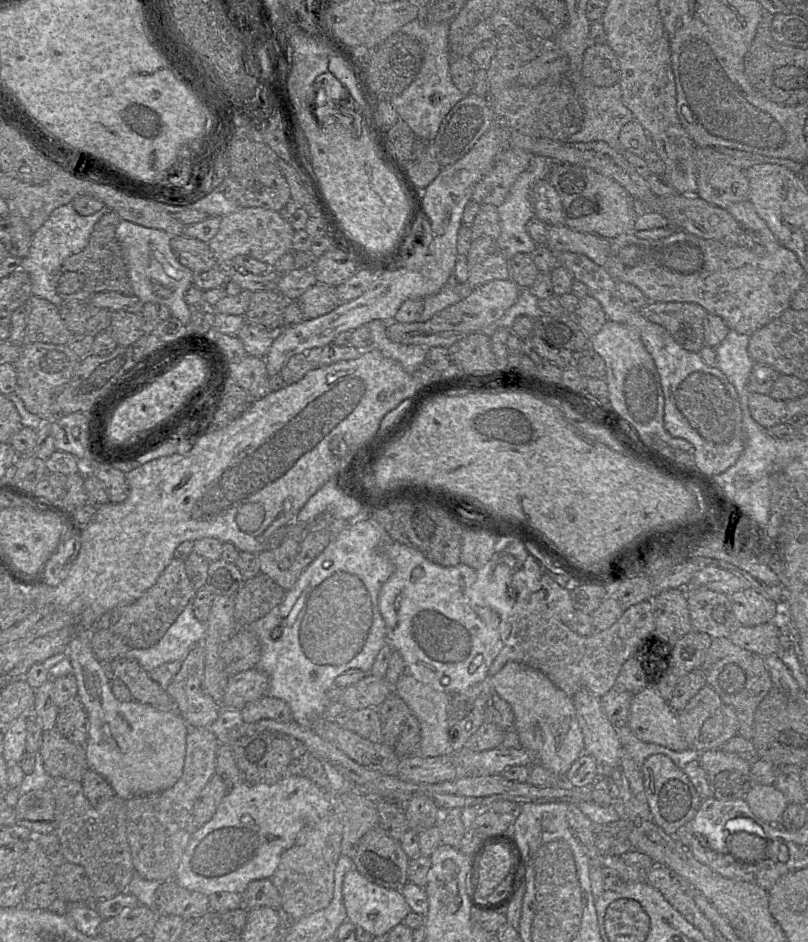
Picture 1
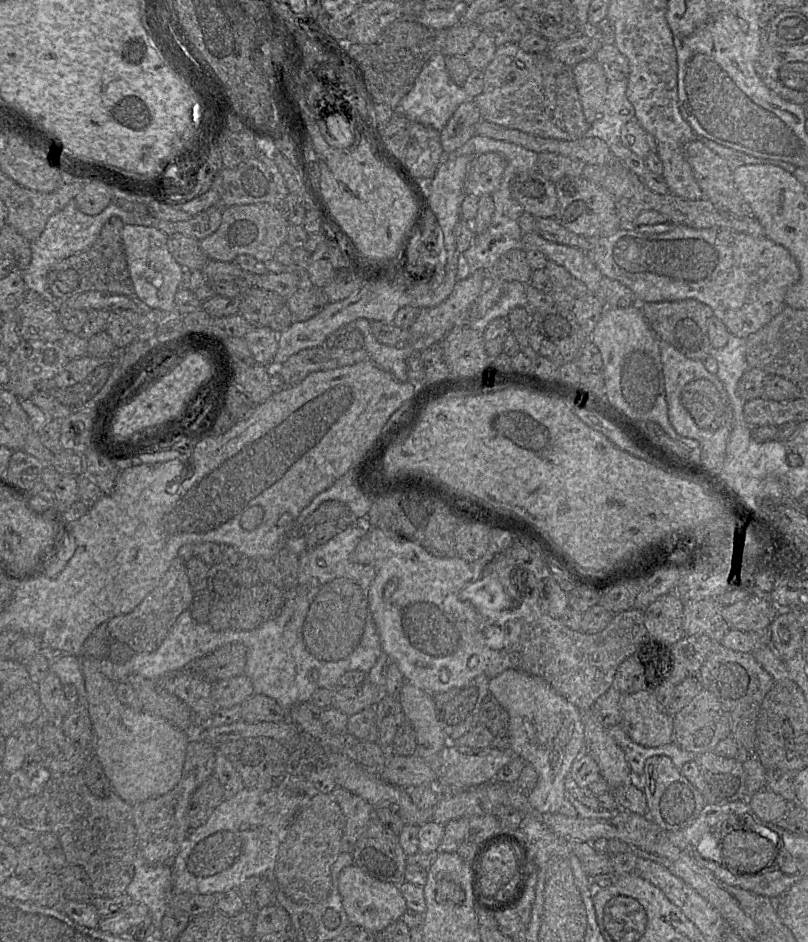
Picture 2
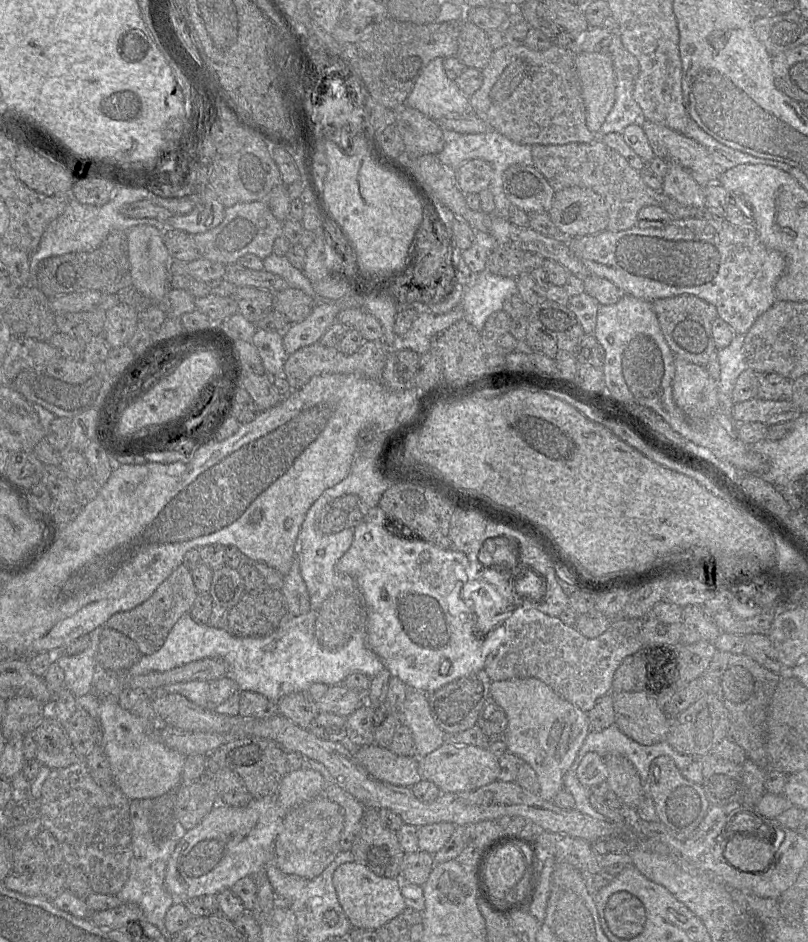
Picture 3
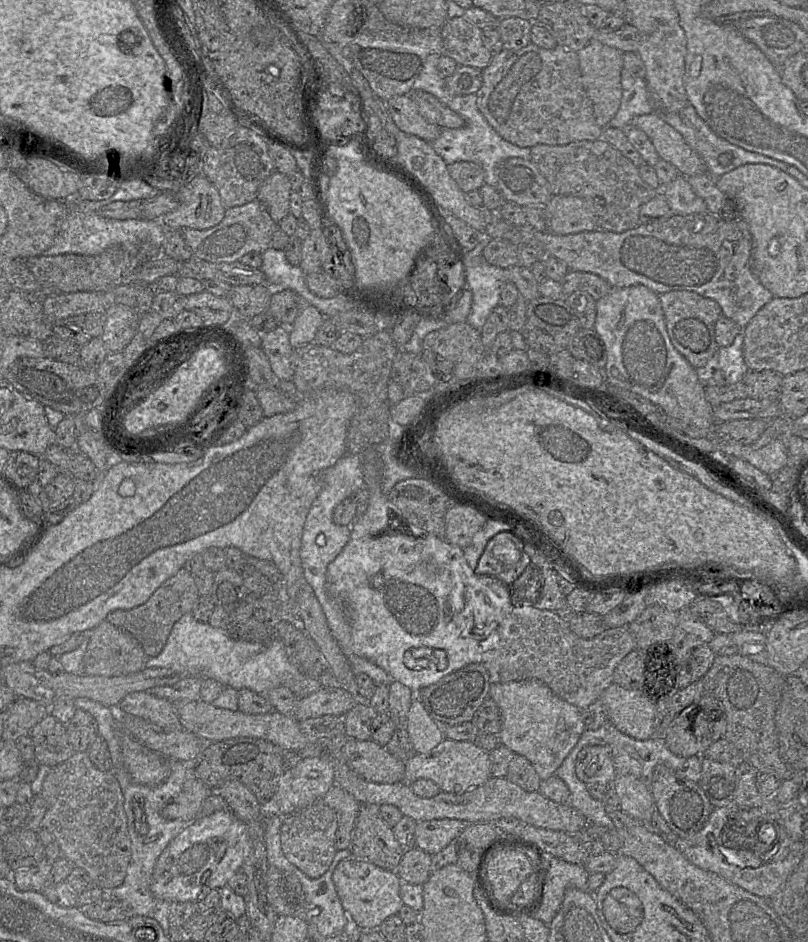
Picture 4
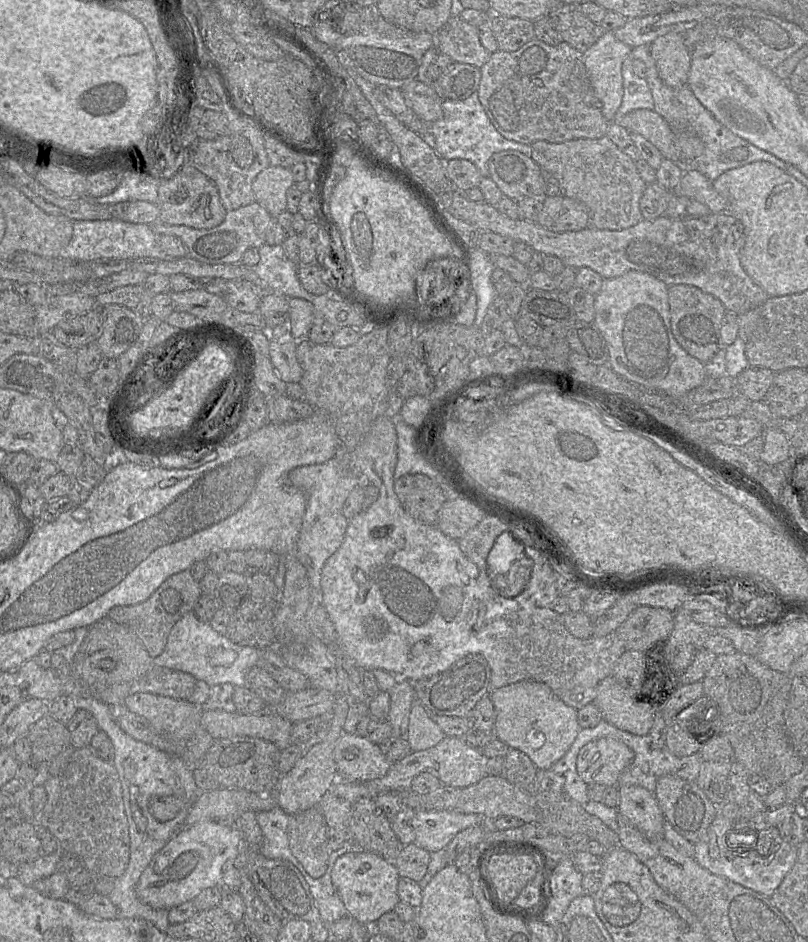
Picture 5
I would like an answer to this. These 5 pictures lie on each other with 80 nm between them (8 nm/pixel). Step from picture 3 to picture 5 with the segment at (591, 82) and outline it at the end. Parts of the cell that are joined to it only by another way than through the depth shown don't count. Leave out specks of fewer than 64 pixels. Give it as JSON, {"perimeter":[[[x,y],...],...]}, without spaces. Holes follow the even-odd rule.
{"perimeter":[[[607,31],[583,53],[584,64],[604,118],[612,122],[623,98],[622,64],[632,47]]]}

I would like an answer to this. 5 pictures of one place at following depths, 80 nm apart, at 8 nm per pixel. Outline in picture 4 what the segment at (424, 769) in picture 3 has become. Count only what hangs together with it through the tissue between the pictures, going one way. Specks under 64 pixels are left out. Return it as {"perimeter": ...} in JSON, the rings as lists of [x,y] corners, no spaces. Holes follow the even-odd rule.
{"perimeter":[[[449,738],[428,753],[415,753],[405,761],[404,782],[411,785],[420,778],[430,779],[444,792],[462,794],[482,785],[492,777],[489,752],[473,741],[456,741]]]}

